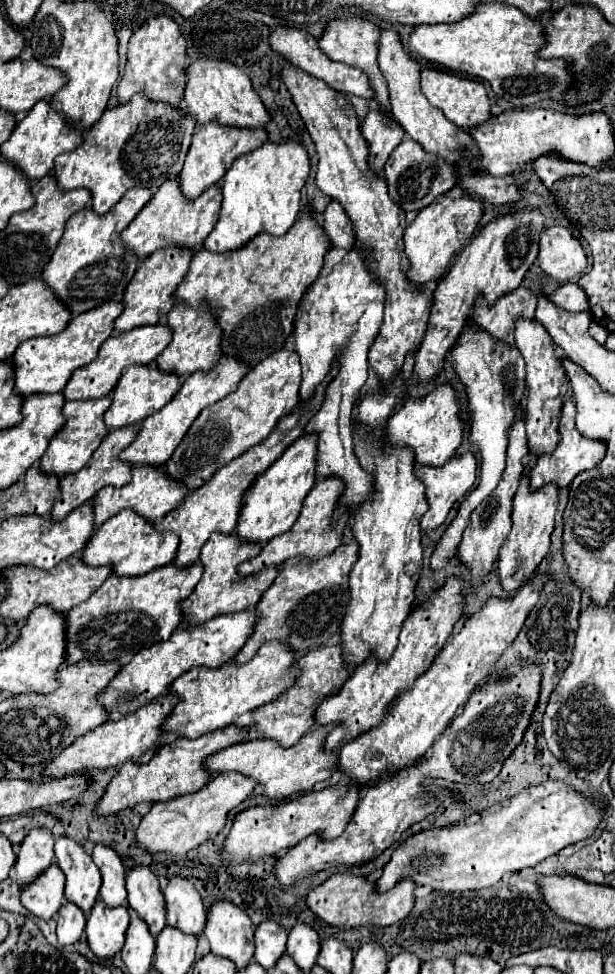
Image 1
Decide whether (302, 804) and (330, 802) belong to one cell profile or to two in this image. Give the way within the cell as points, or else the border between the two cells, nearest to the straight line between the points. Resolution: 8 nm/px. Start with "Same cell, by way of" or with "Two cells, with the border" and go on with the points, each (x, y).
Same cell, by way of (315, 811)

